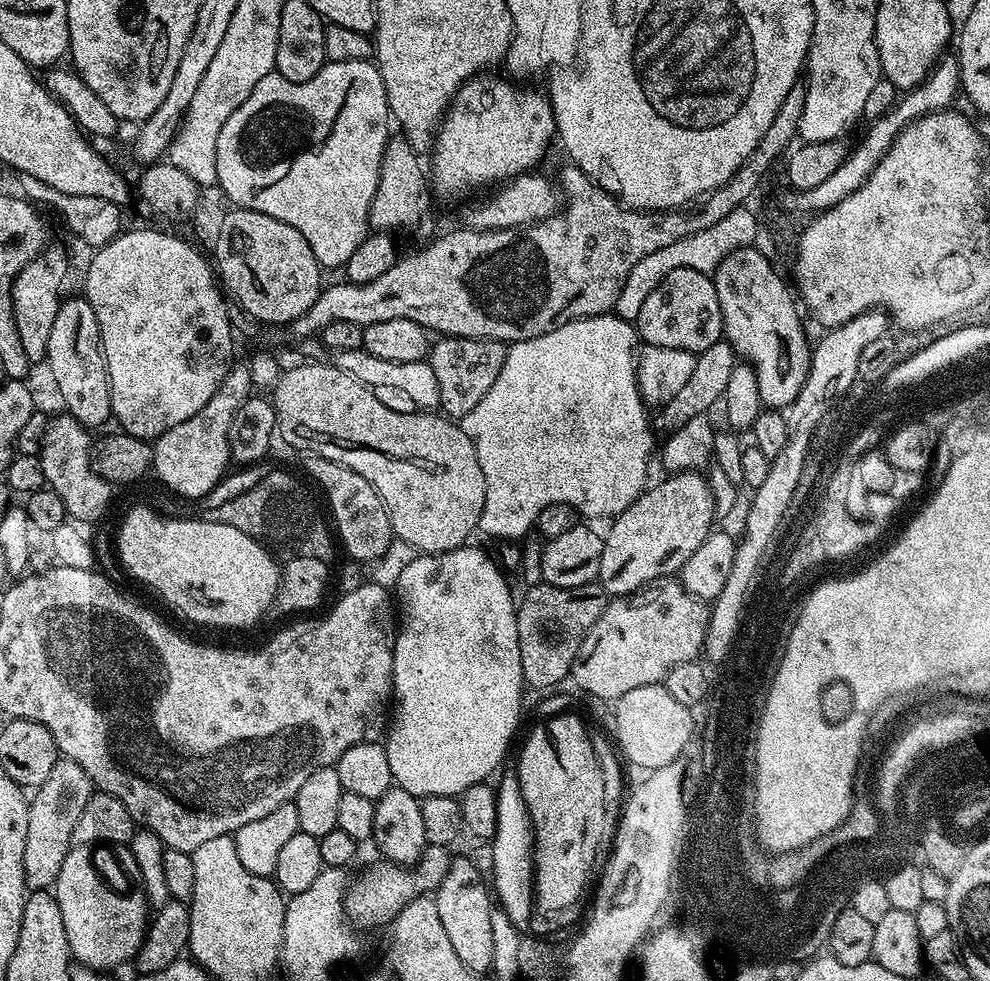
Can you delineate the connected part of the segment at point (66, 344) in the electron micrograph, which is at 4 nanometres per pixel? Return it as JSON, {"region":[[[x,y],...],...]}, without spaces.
{"region":[[[65,299],[61,303],[58,318],[54,318],[54,326],[50,329],[47,364],[52,371],[52,380],[60,391],[60,400],[68,407],[65,408],[67,415],[73,416],[89,430],[97,430],[107,420],[113,419],[112,391],[104,352],[100,348],[98,318],[94,318],[94,310],[88,300]]]}

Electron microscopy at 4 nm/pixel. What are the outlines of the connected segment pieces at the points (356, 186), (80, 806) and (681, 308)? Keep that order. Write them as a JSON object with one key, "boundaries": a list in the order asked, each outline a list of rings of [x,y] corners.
{"boundaries":[[[[372,60],[362,62],[328,62],[310,82],[290,82],[282,78],[280,73],[270,73],[254,90],[250,90],[250,98],[226,118],[226,126],[222,126],[218,133],[218,178],[216,184],[226,195],[232,199],[231,203],[237,208],[249,208],[258,210],[258,214],[270,214],[270,218],[278,218],[278,222],[286,222],[286,226],[294,226],[306,242],[310,242],[310,250],[314,250],[314,258],[320,263],[321,269],[343,269],[349,258],[362,246],[362,242],[370,235],[368,215],[370,214],[370,202],[374,202],[374,190],[378,190],[378,174],[382,166],[382,154],[386,150],[390,139],[390,113],[388,111],[388,95],[386,86],[382,82],[380,69]]],[[[63,758],[57,759],[46,782],[42,782],[42,786],[35,789],[28,806],[26,850],[22,854],[24,883],[29,889],[48,890],[55,885],[58,870],[62,870],[62,862],[68,849],[73,847],[74,822],[78,822],[78,817],[92,797],[93,791],[94,785],[86,770],[82,770],[78,762]]],[[[689,268],[666,274],[666,278],[646,294],[646,302],[642,302],[642,310],[638,310],[634,327],[639,339],[650,346],[670,346],[670,350],[697,354],[710,350],[710,346],[714,346],[714,342],[724,334],[722,306],[718,306],[715,279],[707,272]]]]}

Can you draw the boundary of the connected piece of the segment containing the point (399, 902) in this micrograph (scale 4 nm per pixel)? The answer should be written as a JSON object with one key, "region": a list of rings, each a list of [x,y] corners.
{"region":[[[428,844],[423,856],[414,866],[404,867],[389,862],[379,862],[353,879],[344,893],[344,914],[357,929],[372,928],[375,924],[389,925],[412,899],[435,893],[446,878],[454,856],[443,844]]]}

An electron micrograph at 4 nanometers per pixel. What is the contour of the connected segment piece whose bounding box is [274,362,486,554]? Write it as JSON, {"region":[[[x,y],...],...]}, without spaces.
{"region":[[[300,362],[297,368],[292,368],[281,375],[274,387],[274,403],[276,406],[276,426],[278,429],[279,439],[284,439],[292,448],[301,448],[301,453],[330,458],[366,478],[376,487],[377,494],[382,498],[382,502],[388,511],[388,517],[392,523],[392,535],[395,539],[404,540],[410,546],[416,548],[417,553],[431,554],[433,552],[449,552],[455,548],[461,547],[464,540],[473,531],[477,531],[482,514],[482,506],[486,498],[486,478],[482,478],[482,466],[478,466],[478,454],[474,454],[474,446],[470,438],[460,429],[459,423],[453,422],[449,417],[443,414],[437,414],[435,411],[430,412],[395,412],[390,410],[390,406],[382,406],[378,398],[362,382],[350,378],[342,370],[332,367],[328,362]]]}

